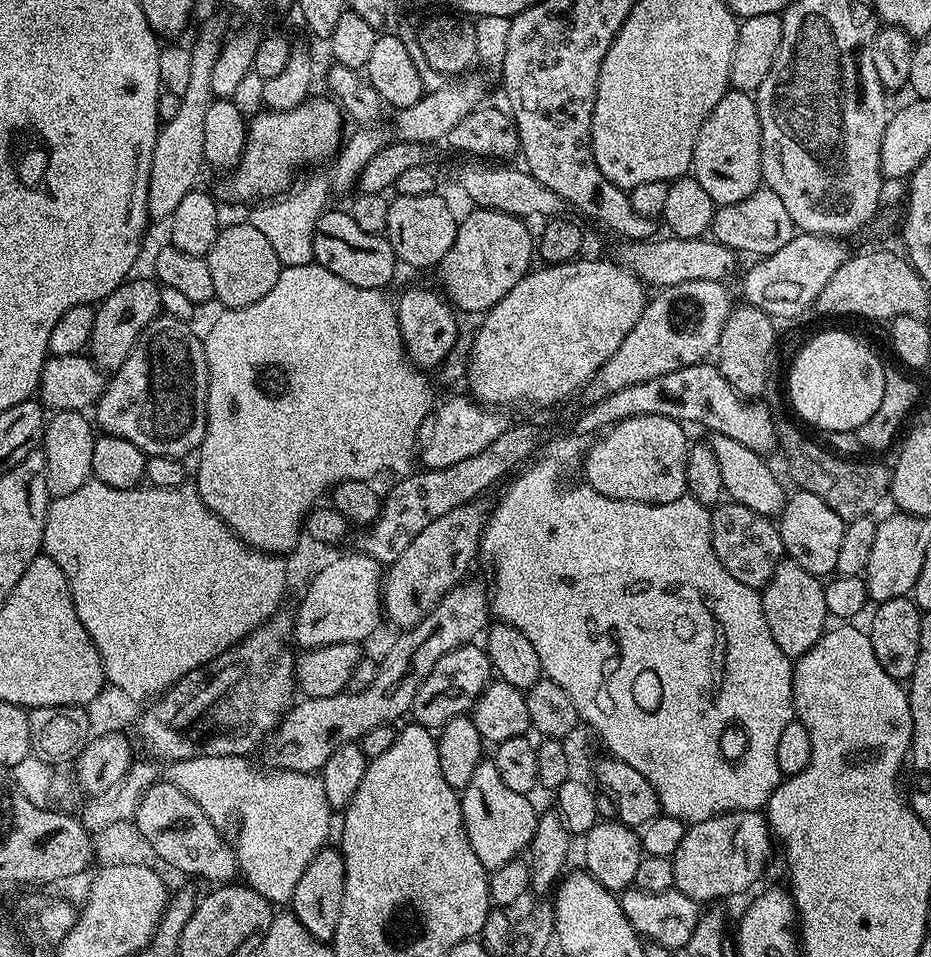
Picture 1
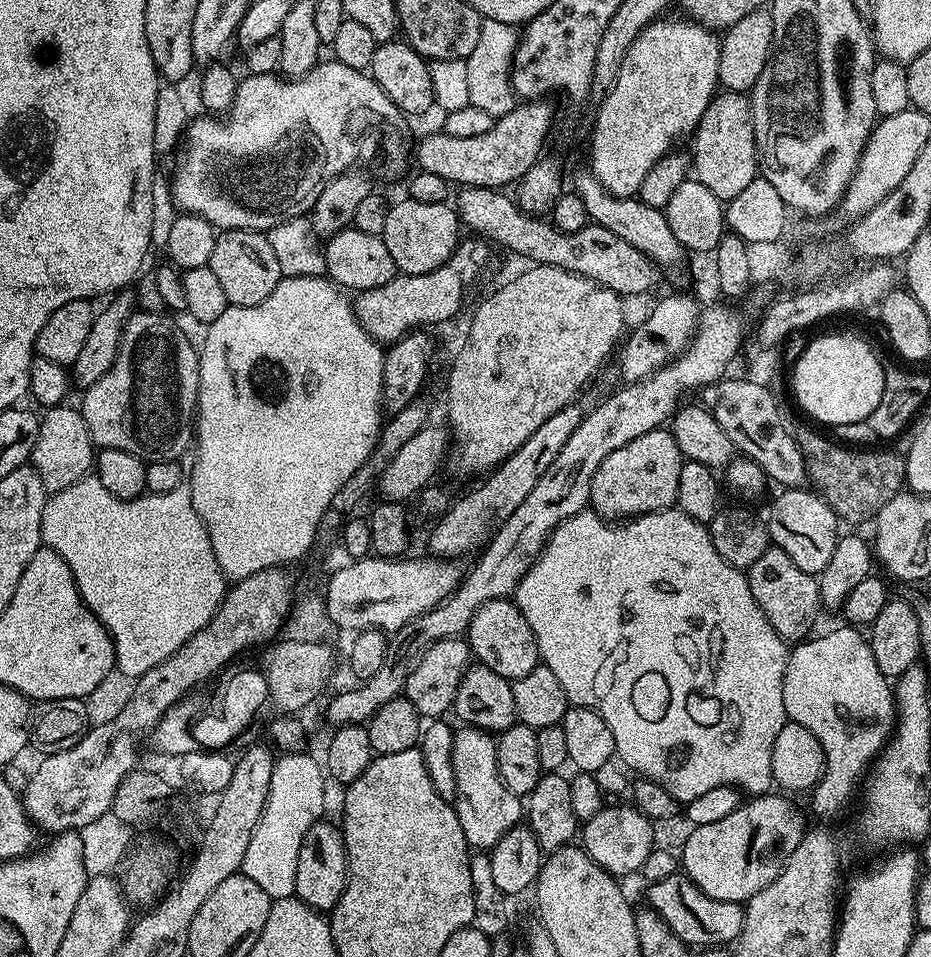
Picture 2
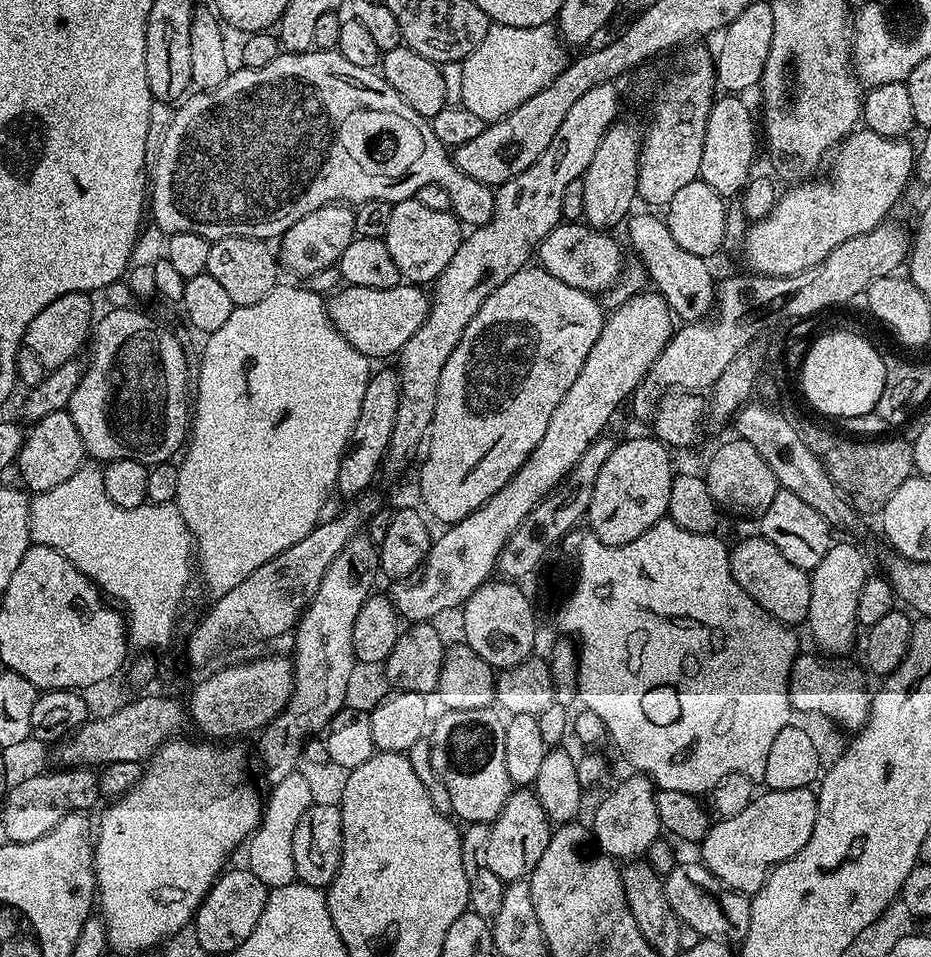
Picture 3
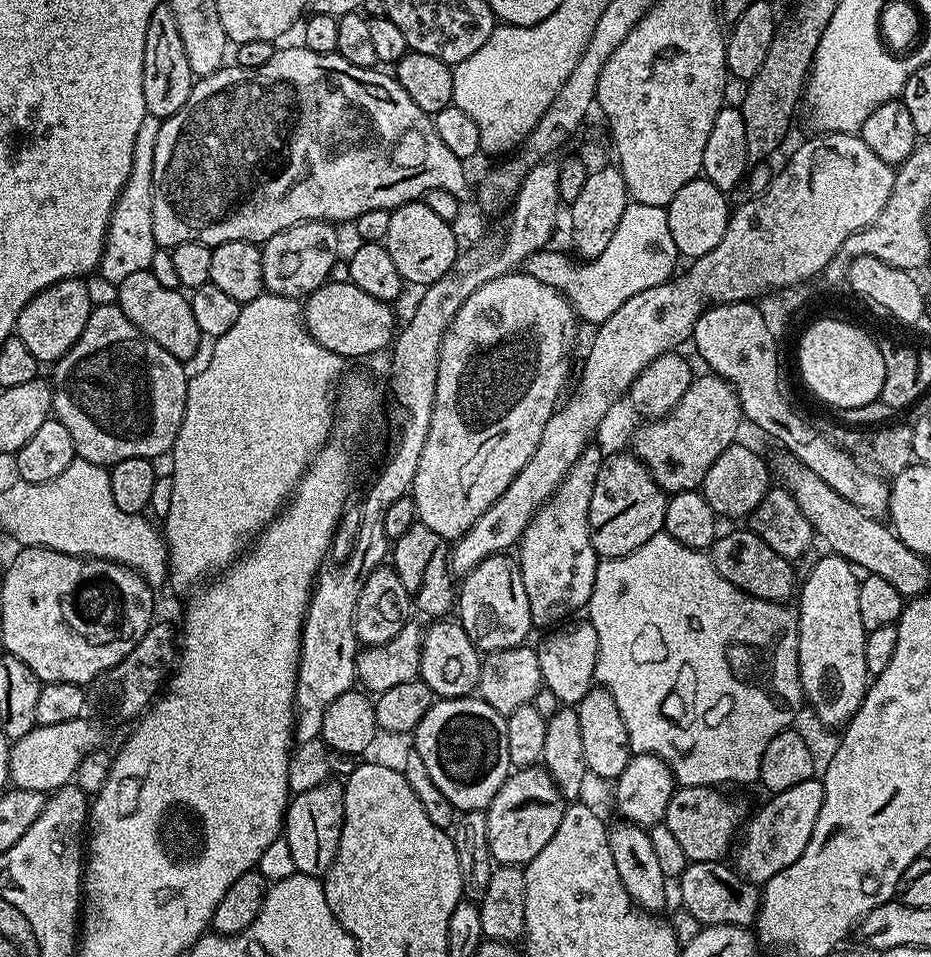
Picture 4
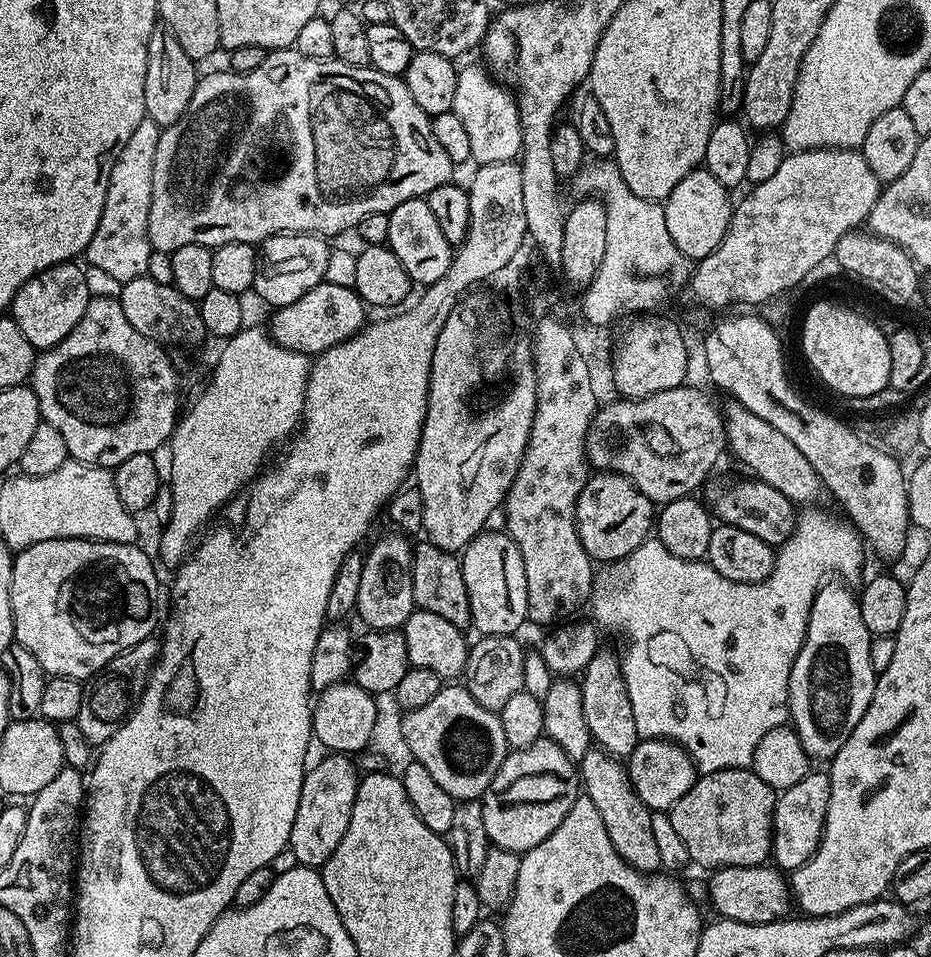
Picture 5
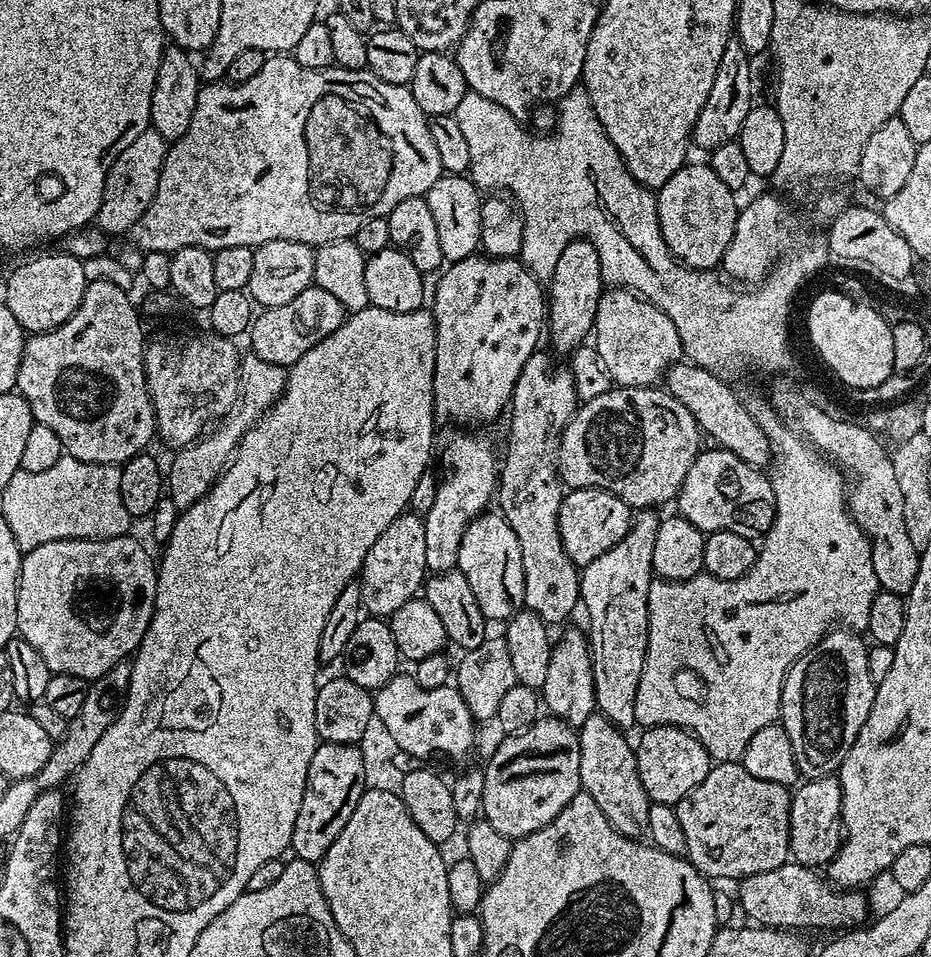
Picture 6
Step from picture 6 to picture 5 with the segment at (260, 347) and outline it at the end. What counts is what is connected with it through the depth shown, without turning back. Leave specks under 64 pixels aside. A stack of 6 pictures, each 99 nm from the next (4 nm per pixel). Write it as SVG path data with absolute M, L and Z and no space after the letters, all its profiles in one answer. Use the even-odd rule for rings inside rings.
M325 282L306 290L298 302L275 309L270 335L273 342L292 351L319 354L355 336L366 323L364 311L366 305L355 288Z

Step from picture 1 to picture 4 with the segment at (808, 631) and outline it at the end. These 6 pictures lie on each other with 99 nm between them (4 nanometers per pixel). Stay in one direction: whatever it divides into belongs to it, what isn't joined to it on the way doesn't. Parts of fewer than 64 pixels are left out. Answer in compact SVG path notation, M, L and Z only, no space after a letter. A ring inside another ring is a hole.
M751 530L745 532L728 532L717 535L713 542L710 555L718 574L726 578L738 590L742 590L748 596L762 598L763 600L774 600L777 602L788 602L793 599L798 588L798 576L792 573L793 561L787 560L782 554L770 550L766 542L762 542L759 534Z

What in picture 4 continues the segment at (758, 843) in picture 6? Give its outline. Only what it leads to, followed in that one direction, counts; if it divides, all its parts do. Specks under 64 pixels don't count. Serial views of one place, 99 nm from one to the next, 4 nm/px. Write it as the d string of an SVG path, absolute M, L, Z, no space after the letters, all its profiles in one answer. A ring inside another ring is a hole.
M680 786L673 792L666 806L662 823L674 834L675 840L685 850L688 862L697 860L717 862L725 859L724 855L733 847L732 835L736 832L736 808L723 796L719 787L713 786Z

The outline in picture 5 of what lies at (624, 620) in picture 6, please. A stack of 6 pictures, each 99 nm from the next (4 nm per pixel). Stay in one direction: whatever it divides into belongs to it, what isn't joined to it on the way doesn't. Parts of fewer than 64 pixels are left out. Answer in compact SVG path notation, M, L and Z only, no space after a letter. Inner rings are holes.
M599 650L584 668L578 683L582 690L582 711L586 714L586 726L590 728L593 745L617 758L627 758L642 738L638 734L638 726L634 726L634 710L630 707L630 696L626 694L626 682L620 669L620 662L621 657L617 653L615 656L612 652Z

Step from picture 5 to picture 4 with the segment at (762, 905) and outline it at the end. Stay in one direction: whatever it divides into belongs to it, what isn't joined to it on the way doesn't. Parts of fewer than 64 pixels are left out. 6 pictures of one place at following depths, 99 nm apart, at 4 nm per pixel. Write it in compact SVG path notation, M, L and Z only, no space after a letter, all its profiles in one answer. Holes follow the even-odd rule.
M707 860L691 861L678 877L680 884L680 900L684 908L697 920L697 925L729 924L739 928L755 925L756 916L760 912L761 889L745 880L735 867L727 863Z

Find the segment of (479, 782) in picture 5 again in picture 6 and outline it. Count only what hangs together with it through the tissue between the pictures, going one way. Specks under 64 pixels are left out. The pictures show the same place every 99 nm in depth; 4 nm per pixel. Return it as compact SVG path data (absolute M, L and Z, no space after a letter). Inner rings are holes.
M397 674L390 682L386 682L374 692L374 714L382 720L387 733L394 738L400 750L406 754L414 754L423 762L429 760L464 760L472 743L476 740L476 728L466 702L462 702L462 694L455 686L442 688L423 688L411 675Z

